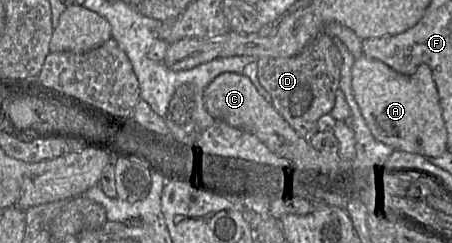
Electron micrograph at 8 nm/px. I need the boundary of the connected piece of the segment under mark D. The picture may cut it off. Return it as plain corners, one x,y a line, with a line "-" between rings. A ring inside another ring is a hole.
327,33
318,34
299,54
291,57
262,57
256,61
257,77
260,85
271,95
272,105
287,123
303,138
309,138
317,132
318,119
329,114
335,104
339,89
343,56
334,39

